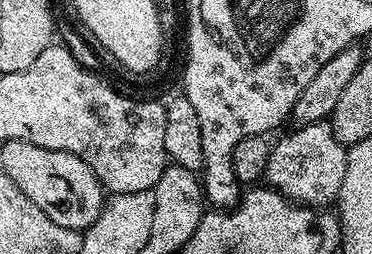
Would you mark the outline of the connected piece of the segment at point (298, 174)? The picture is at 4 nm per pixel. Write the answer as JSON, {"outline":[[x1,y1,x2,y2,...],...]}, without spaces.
{"outline":[[332,123,303,124,292,129,281,141,276,141,271,150,271,158,267,158,267,170,263,180,268,187,276,192,282,192,285,199,294,204,304,204,310,208,329,206,336,201,339,186,343,186,343,174,347,174,346,145,341,144,333,137]]}

